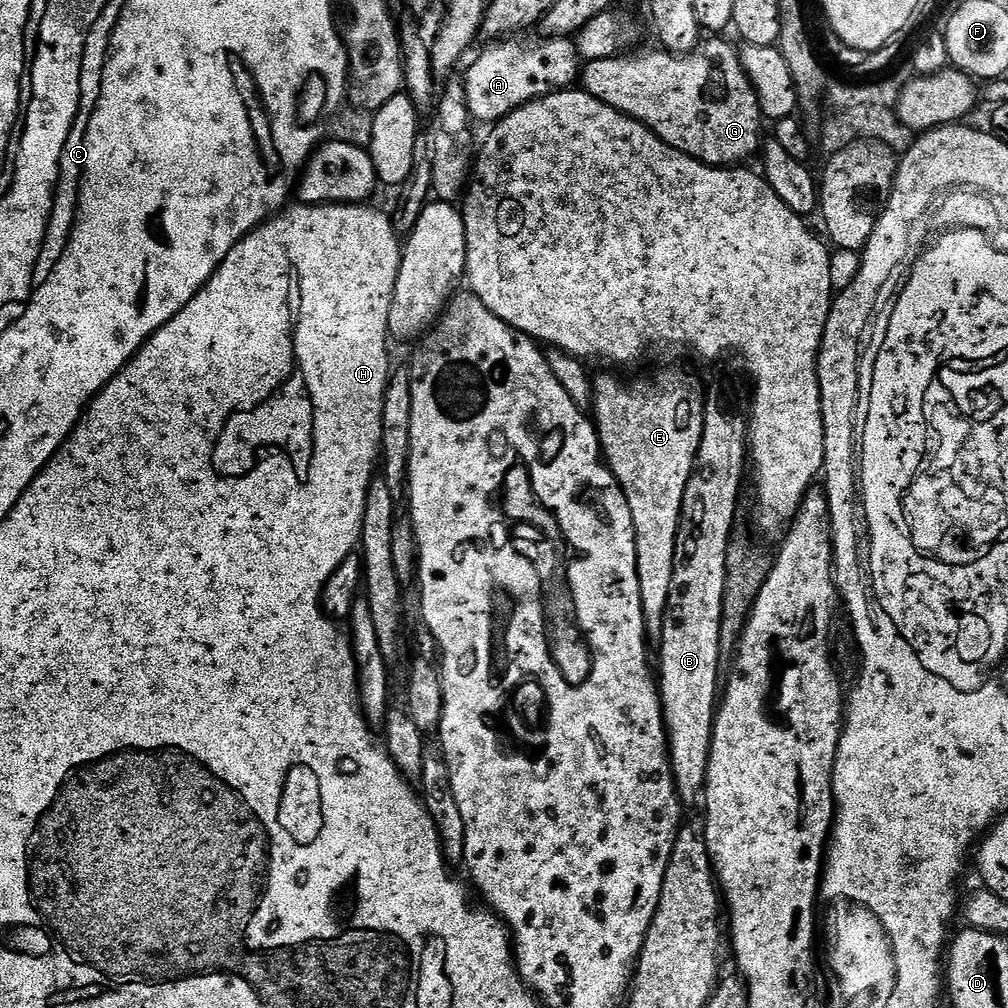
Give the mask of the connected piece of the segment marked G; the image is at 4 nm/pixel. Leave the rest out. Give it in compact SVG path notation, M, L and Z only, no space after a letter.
M716 48L712 52L712 56L720 64L733 64L732 68L732 89L720 97L718 93L712 89L712 64L703 56L703 51L697 50L687 56L676 56L675 53L667 50L659 50L660 52L640 52L637 56L633 54L621 54L619 56L611 56L605 60L590 60L583 65L582 68L582 88L583 91L589 92L594 98L598 98L603 104L609 104L614 110L618 110L623 116L629 116L638 121L639 124L644 124L656 137L662 142L666 142L674 150L684 152L688 156L692 156L695 160L701 160L703 164L715 164L717 166L732 166L737 162L748 162L752 155L759 153L762 148L762 140L760 144L760 120L762 121L762 109L760 102L756 97L755 90L752 89L752 84L748 81L748 76L744 73L744 67L737 62L738 52L732 48Z

